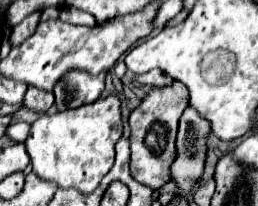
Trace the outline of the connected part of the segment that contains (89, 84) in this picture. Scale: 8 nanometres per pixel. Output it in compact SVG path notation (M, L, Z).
M84 72L66 74L54 86L56 106L58 106L58 110L68 110L68 108L78 108L78 106L90 104L100 98L102 90L104 90L104 74L100 74L100 76L90 76Z

